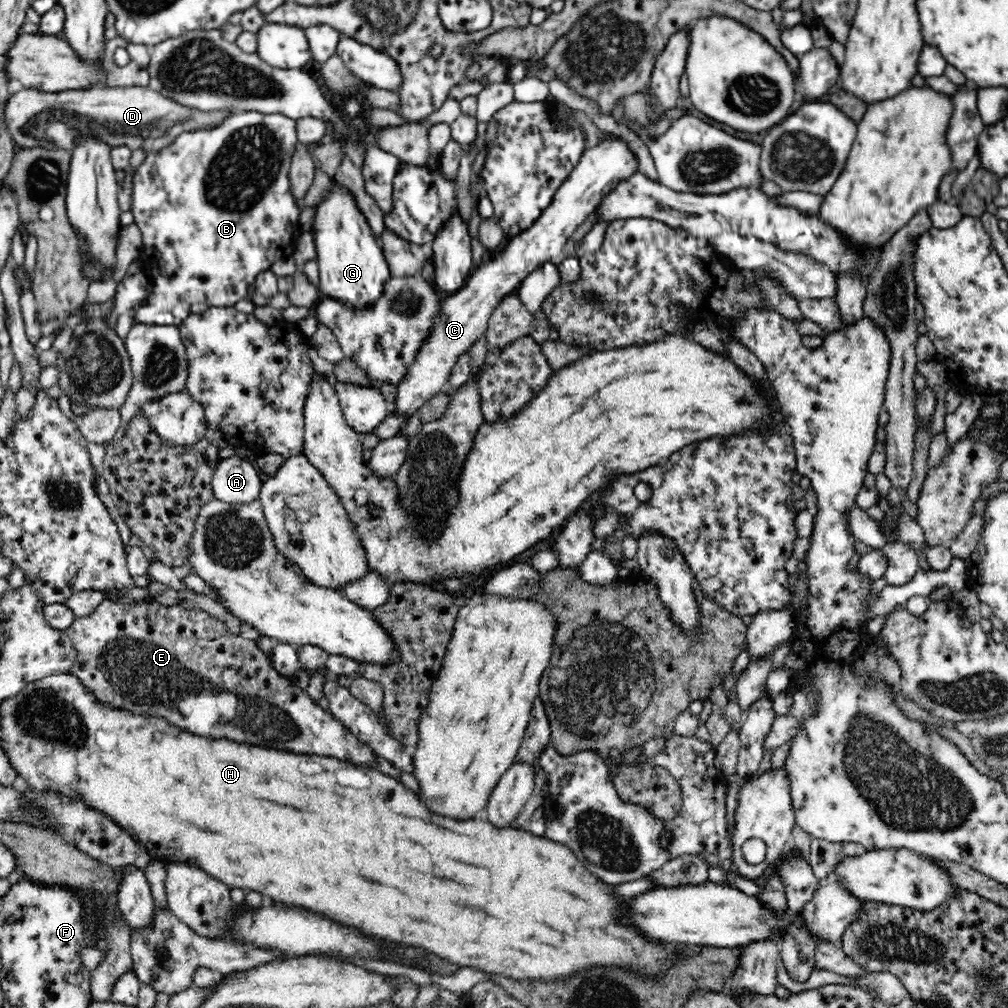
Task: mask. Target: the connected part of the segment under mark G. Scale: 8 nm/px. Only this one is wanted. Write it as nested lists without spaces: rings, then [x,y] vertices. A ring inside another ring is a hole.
[[[335,182],[330,192],[323,203],[315,206],[312,225],[317,253],[314,260],[319,266],[319,290],[347,306],[370,306],[384,294],[384,284],[391,276],[389,264],[354,195]]]

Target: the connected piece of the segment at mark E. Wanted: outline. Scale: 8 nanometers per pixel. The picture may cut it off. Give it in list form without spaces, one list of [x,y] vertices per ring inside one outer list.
[[[106,598],[94,610],[93,614],[74,620],[74,623],[65,632],[66,637],[70,639],[72,647],[74,647],[74,651],[76,651],[76,662],[74,662],[70,673],[77,676],[85,686],[85,689],[90,694],[93,694],[98,699],[98,702],[106,706],[113,706],[118,710],[129,710],[134,714],[150,714],[158,718],[166,718],[170,725],[178,729],[182,728],[182,730],[186,730],[186,732],[191,734],[206,736],[206,738],[228,738],[228,740],[244,742],[244,744],[252,746],[288,751],[296,754],[334,757],[341,761],[354,763],[354,765],[368,765],[368,767],[374,769],[378,768],[374,761],[375,752],[368,745],[360,742],[356,736],[353,736],[330,711],[318,706],[309,697],[306,690],[300,689],[295,676],[285,677],[276,671],[272,667],[269,656],[266,656],[262,650],[258,649],[256,640],[231,634],[222,622],[216,621],[208,612],[202,612],[201,609],[189,610],[179,605],[163,606],[152,599],[130,606],[130,604],[119,604]]]

